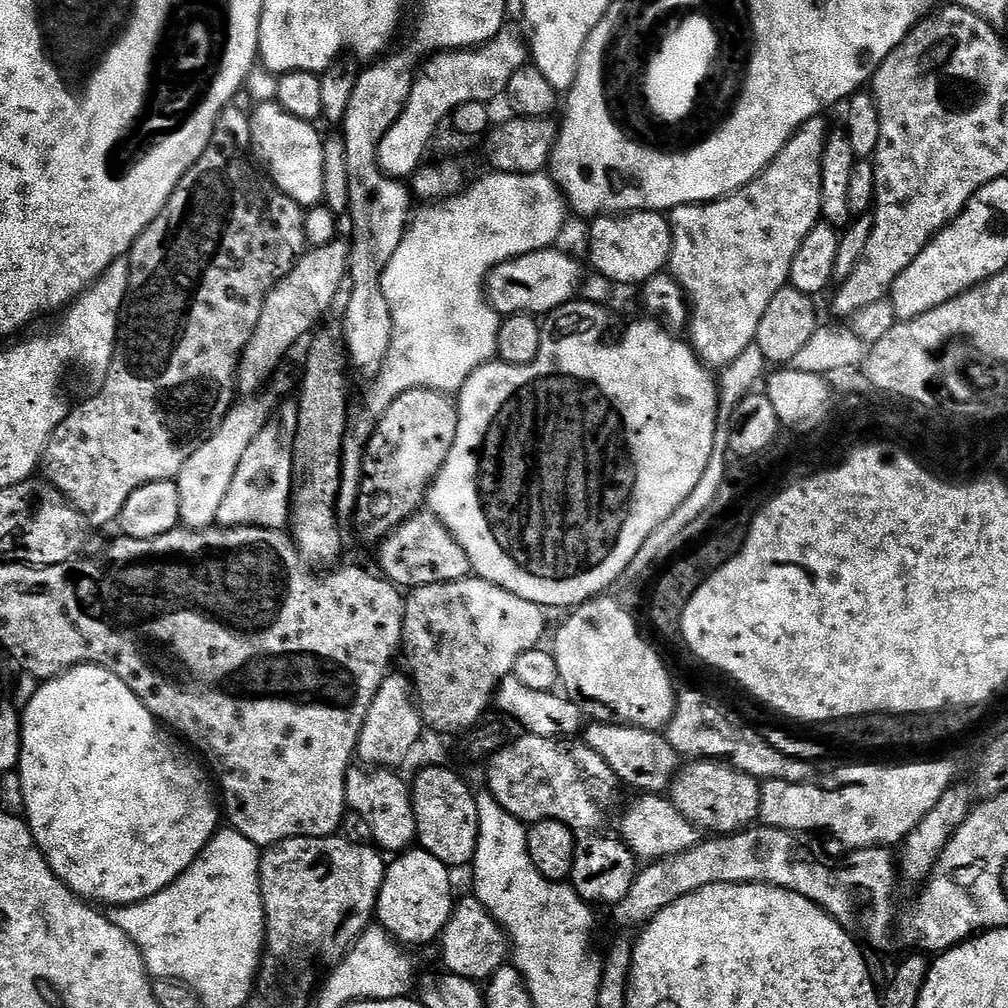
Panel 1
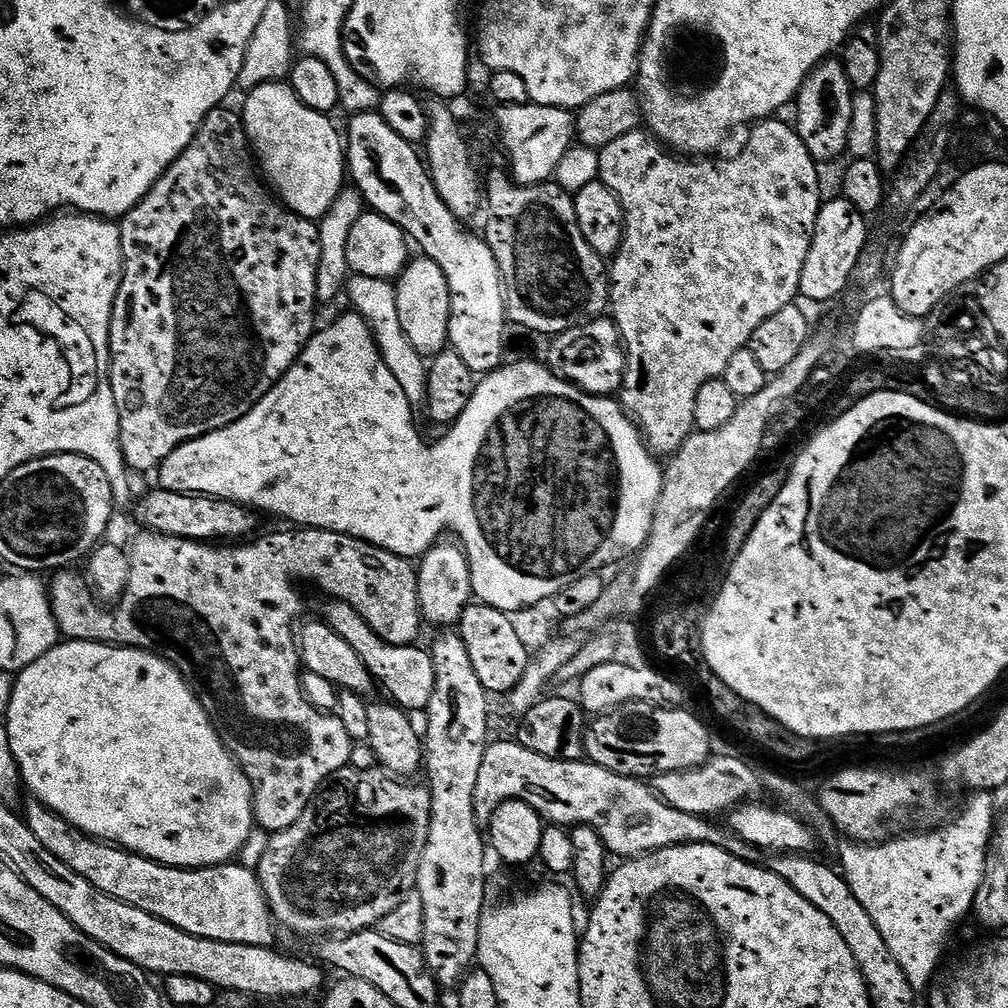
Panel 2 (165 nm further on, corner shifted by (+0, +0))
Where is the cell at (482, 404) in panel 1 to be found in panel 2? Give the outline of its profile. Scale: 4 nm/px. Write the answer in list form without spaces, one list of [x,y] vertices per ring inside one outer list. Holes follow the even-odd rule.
[[[348,310],[345,316],[338,317],[329,328],[314,333],[309,340],[307,337],[300,355],[289,366],[287,372],[247,411],[222,428],[216,428],[212,432],[206,432],[203,436],[196,436],[193,440],[187,440],[184,444],[178,445],[160,464],[159,468],[164,471],[164,483],[159,487],[169,493],[177,492],[179,488],[187,488],[190,493],[200,496],[210,496],[245,505],[261,505],[263,511],[268,514],[276,508],[272,513],[276,518],[280,518],[283,512],[292,512],[292,516],[300,516],[300,520],[320,520],[323,521],[323,529],[344,532],[346,535],[356,536],[358,540],[375,544],[378,548],[387,548],[392,556],[422,557],[437,539],[436,532],[460,532],[458,544],[464,550],[469,547],[485,547],[484,528],[480,525],[480,517],[476,514],[475,492],[478,487],[476,464],[479,458],[481,461],[483,457],[489,437],[495,433],[503,417],[512,410],[514,406],[512,396],[517,397],[519,392],[514,380],[512,384],[508,384],[508,380],[487,380],[482,376],[477,381],[473,394],[462,413],[447,427],[448,432],[434,444],[428,444],[412,421],[414,407],[407,400],[406,394],[398,384],[398,379],[394,378],[390,368],[386,366],[371,326],[357,311]]]

